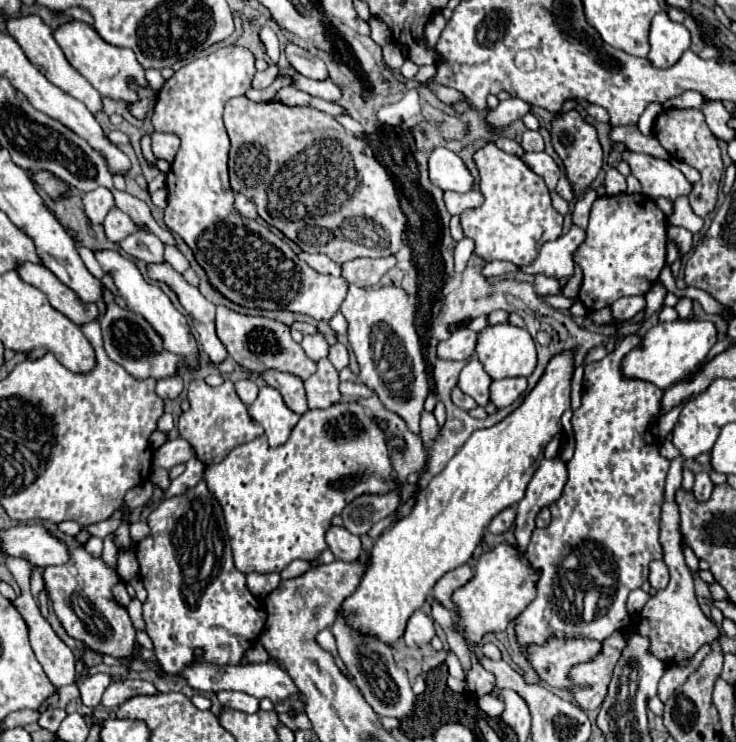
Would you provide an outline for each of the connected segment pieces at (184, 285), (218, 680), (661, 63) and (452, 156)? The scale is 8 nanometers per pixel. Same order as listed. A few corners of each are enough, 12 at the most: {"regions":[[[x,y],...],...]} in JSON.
{"regions":[[[167,260],[147,264],[149,280],[165,282],[193,318],[203,352],[221,362],[215,306]],[[273,660],[195,662],[181,672],[201,692],[239,690],[273,702],[299,694]],[[661,10],[651,22],[647,60],[669,68],[689,50],[683,24]],[[455,152],[429,156],[429,180],[441,190],[469,192],[473,178]]]}

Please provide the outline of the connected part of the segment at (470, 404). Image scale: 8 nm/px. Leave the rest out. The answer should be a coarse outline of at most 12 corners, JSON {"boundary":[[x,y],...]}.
{"boundary":[[457,386],[451,390],[451,400],[463,410],[475,408],[475,400],[463,394]]}

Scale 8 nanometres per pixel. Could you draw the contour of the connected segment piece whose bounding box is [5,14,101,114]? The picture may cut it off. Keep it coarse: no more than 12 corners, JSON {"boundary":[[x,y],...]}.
{"boundary":[[37,14],[5,16],[7,32],[45,78],[93,114],[101,94],[67,62]]}

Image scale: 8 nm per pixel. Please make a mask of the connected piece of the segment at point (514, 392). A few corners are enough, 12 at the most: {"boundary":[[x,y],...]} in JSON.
{"boundary":[[527,378],[493,380],[491,402],[497,408],[513,404],[527,388]]}

